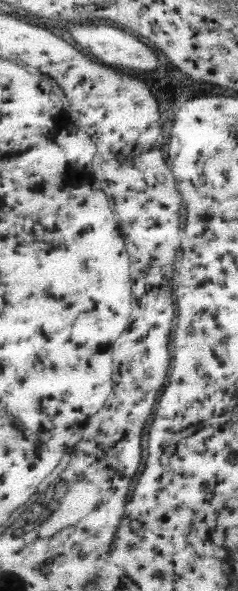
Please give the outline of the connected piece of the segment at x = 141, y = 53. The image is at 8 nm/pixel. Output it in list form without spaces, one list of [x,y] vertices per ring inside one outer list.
[[[72,24],[70,28],[72,40],[80,46],[80,50],[84,50],[84,54],[92,54],[94,58],[98,58],[100,62],[108,64],[108,66],[118,66],[118,68],[130,68],[130,70],[154,70],[158,66],[156,54],[152,52],[152,48],[148,48],[144,42],[140,42],[140,38],[132,32],[126,32],[122,28],[116,26],[104,26],[104,24]]]

